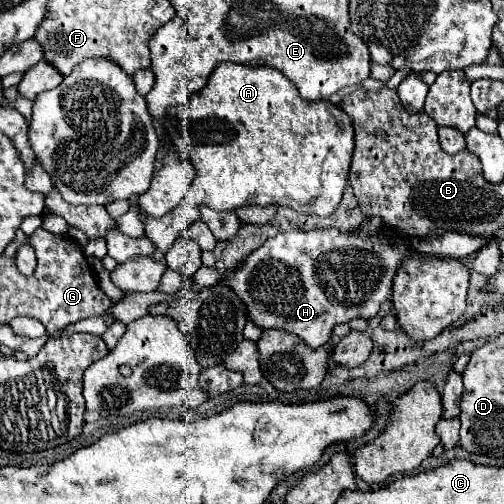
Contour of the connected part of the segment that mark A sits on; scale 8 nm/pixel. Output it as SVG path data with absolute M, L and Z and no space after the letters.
M222 63L214 69L214 73L208 79L208 85L196 93L190 95L190 103L188 107L174 107L170 111L170 117L166 121L166 133L168 137L174 139L174 145L178 147L182 157L190 157L194 161L196 167L196 175L192 181L192 189L188 191L188 195L184 197L184 201L180 205L176 205L176 209L172 209L168 213L168 217L152 218L147 216L139 207L139 218L144 224L146 237L156 245L156 253L152 253L154 261L160 261L162 265L166 265L166 251L172 247L172 243L182 235L184 229L188 229L194 221L200 219L200 205L208 205L212 209L220 209L220 211L230 211L230 209L238 209L244 205L276 205L276 207L290 207L298 213L314 213L314 215L322 215L328 217L330 213L334 213L334 209L340 205L342 201L342 193L346 189L348 183L348 171L350 171L350 163L352 163L352 151L354 151L354 129L352 129L352 119L334 103L330 101L304 101L296 89L296 85L292 85L292 81L288 81L288 77L284 77L284 73L280 73L278 69L272 67L248 67L248 65L238 65L238 63Z

